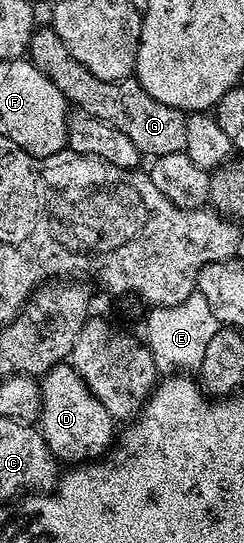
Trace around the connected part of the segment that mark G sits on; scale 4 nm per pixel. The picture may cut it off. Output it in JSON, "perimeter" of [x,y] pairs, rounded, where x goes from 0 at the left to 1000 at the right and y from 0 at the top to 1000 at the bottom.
{"perimeter":[[[205,52],[135,53],[131,70],[115,76],[107,94],[111,105],[168,129],[180,138],[213,149],[221,162],[254,169],[254,177],[279,186],[324,208],[365,210],[500,243],[512,250],[533,250],[549,273],[566,273],[578,285],[643,291],[684,284],[746,284],[762,273],[762,210],[758,204],[697,199],[697,192],[664,192],[664,184],[631,184],[598,162],[582,162],[574,153],[553,147],[512,147],[500,151],[439,151],[402,147],[402,140],[373,136],[348,122],[320,118],[303,103],[287,103],[287,88],[254,81],[254,74]]]}

